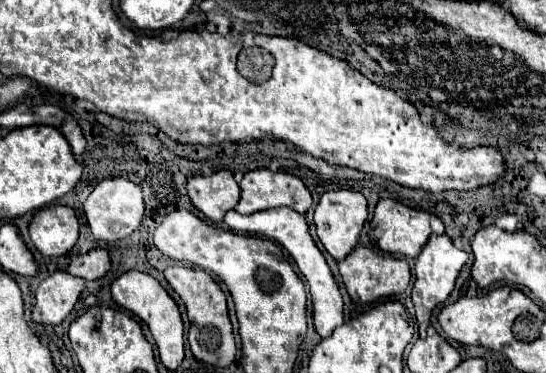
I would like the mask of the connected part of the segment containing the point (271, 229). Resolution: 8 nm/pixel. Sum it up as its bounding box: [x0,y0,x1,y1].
[224,209,344,339]

